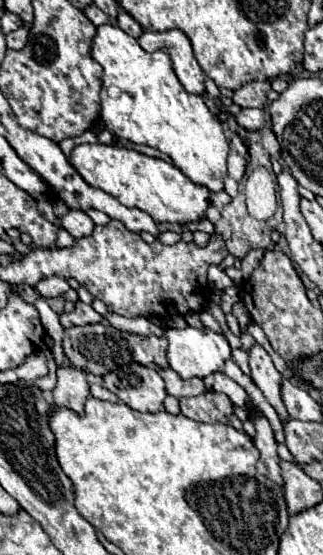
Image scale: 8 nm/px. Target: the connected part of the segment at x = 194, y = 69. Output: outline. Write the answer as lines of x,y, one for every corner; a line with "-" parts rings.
144,30
142,36
138,38
138,44
146,52
162,50
170,54
174,62
174,72
182,86
192,92
192,94
204,94
204,74
194,58
192,44
188,36
182,30
166,30
166,32
152,32

